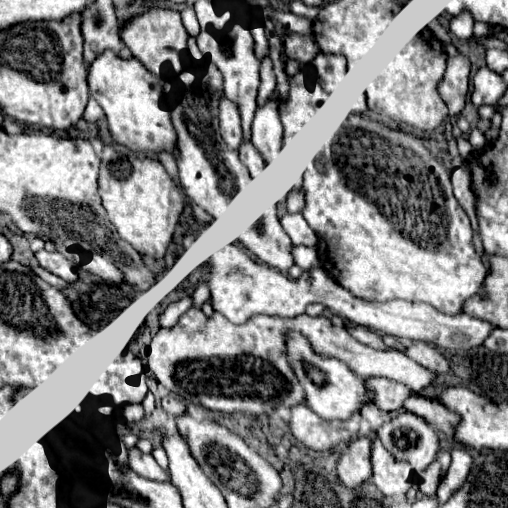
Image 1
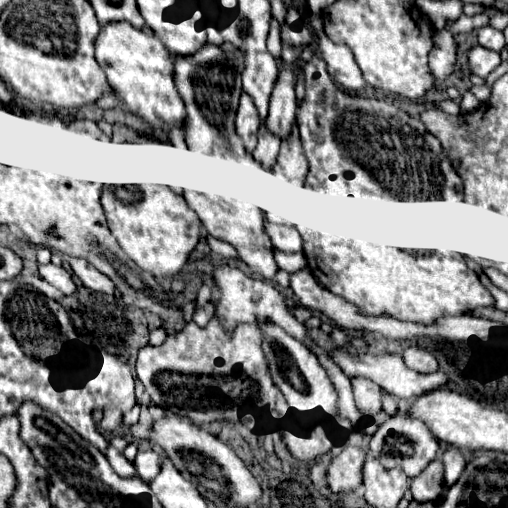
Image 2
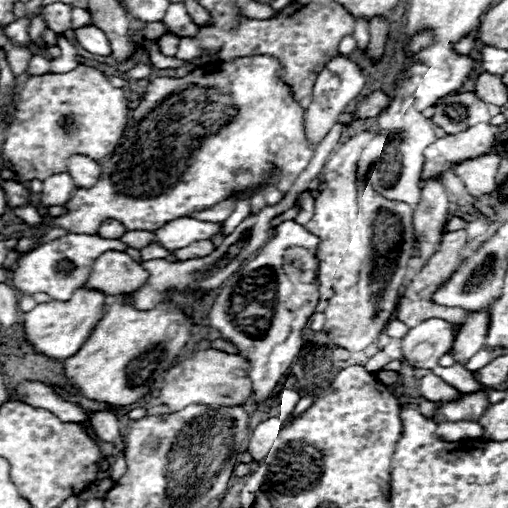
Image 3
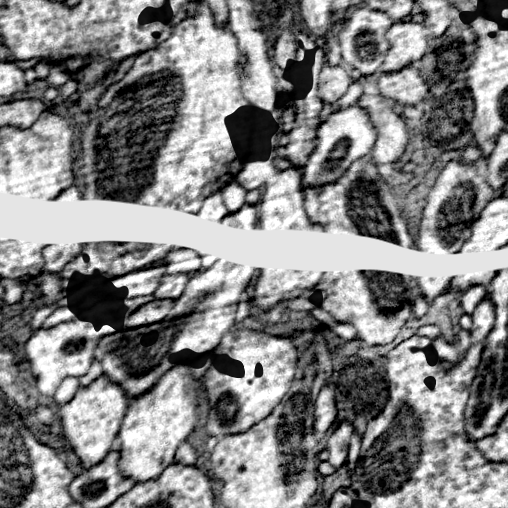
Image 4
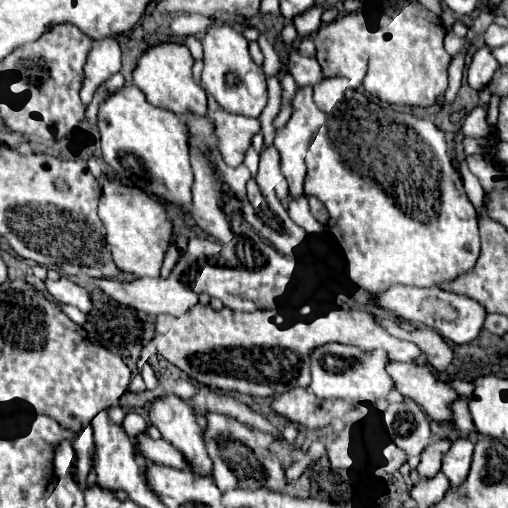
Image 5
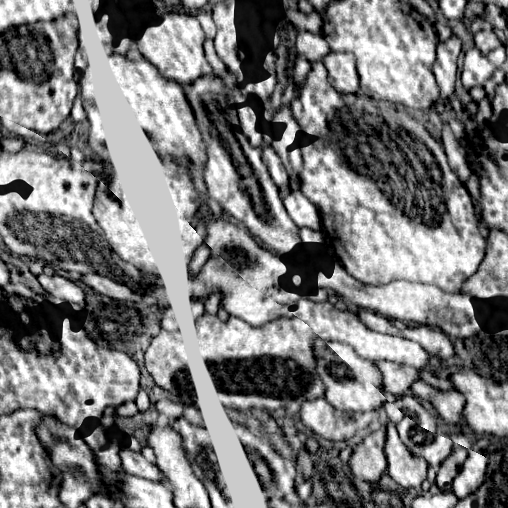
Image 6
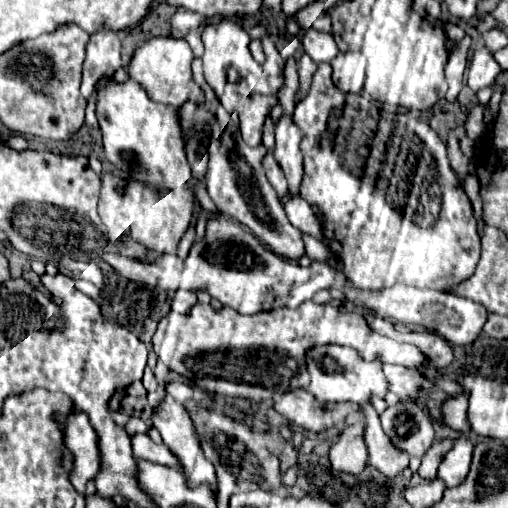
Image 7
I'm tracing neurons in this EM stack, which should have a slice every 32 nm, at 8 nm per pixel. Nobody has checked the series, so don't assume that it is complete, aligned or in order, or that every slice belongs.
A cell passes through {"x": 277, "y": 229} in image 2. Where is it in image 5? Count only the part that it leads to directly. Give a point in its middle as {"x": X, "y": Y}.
{"x": 299, "y": 209}

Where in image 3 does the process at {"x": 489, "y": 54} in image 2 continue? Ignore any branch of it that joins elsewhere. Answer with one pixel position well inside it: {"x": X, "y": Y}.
{"x": 96, "y": 41}

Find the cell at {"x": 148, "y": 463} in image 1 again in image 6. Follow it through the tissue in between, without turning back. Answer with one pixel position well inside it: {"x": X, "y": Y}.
{"x": 134, "y": 463}

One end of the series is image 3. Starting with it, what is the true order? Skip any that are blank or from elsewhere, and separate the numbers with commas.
3, 5, 7, 6, 1, 4, 2

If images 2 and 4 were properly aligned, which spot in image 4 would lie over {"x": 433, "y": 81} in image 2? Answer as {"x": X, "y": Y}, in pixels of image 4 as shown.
{"x": 44, "y": 116}

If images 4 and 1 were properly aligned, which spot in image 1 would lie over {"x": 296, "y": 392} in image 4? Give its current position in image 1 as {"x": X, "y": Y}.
{"x": 114, "y": 241}

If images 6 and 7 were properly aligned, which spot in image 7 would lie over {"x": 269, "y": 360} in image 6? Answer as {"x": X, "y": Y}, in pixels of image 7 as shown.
{"x": 257, "y": 348}

